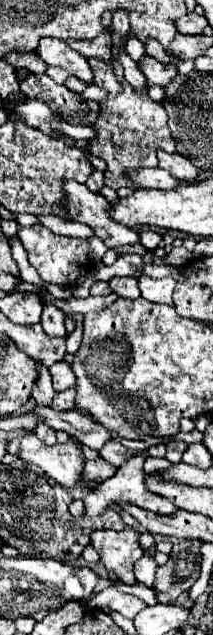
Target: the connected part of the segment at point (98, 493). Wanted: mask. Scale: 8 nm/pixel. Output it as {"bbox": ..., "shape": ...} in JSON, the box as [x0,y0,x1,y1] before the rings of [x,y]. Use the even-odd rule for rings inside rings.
{"bbox":[83,455,177,517],"shape":[[[145,455],[131,457],[125,461],[117,473],[107,479],[101,487],[89,491],[89,495],[83,499],[87,517],[97,517],[105,511],[105,507],[113,505],[115,501],[131,503],[143,509],[149,509],[157,515],[173,515],[177,507],[169,503],[169,499],[161,499],[161,495],[153,495],[151,491],[145,489],[145,473],[143,473],[143,461]]]}

